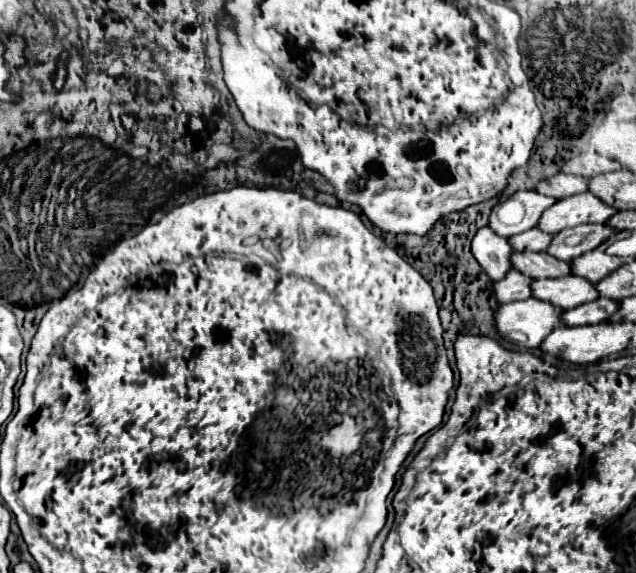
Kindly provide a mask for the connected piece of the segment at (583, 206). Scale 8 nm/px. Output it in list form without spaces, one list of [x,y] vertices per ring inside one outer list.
[[[582,192],[570,198],[562,198],[554,206],[550,206],[542,214],[538,228],[550,234],[558,234],[560,230],[582,226],[582,224],[606,222],[616,212],[618,210],[614,210],[614,206],[606,206],[606,202],[602,202],[598,196],[590,192]]]

